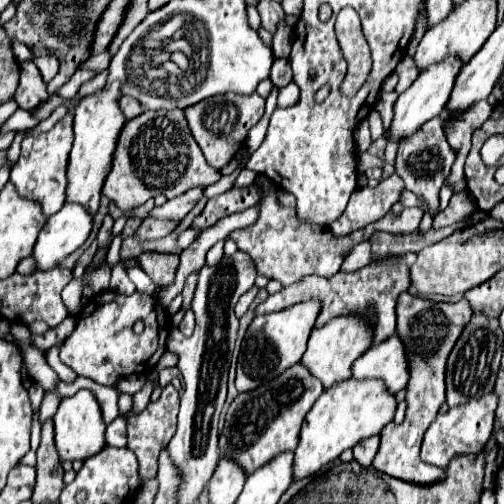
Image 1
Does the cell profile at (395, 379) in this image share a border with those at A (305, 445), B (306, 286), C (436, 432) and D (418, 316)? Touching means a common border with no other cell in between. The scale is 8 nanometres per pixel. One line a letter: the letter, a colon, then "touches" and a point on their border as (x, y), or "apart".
A: touches (376, 378)
B: touches (384, 339)
C: apart
D: touches (407, 358)

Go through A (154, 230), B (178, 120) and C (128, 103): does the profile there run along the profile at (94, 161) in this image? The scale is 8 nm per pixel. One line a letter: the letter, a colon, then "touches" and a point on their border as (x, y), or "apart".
A: apart
B: touches (113, 157)
C: touches (121, 108)

